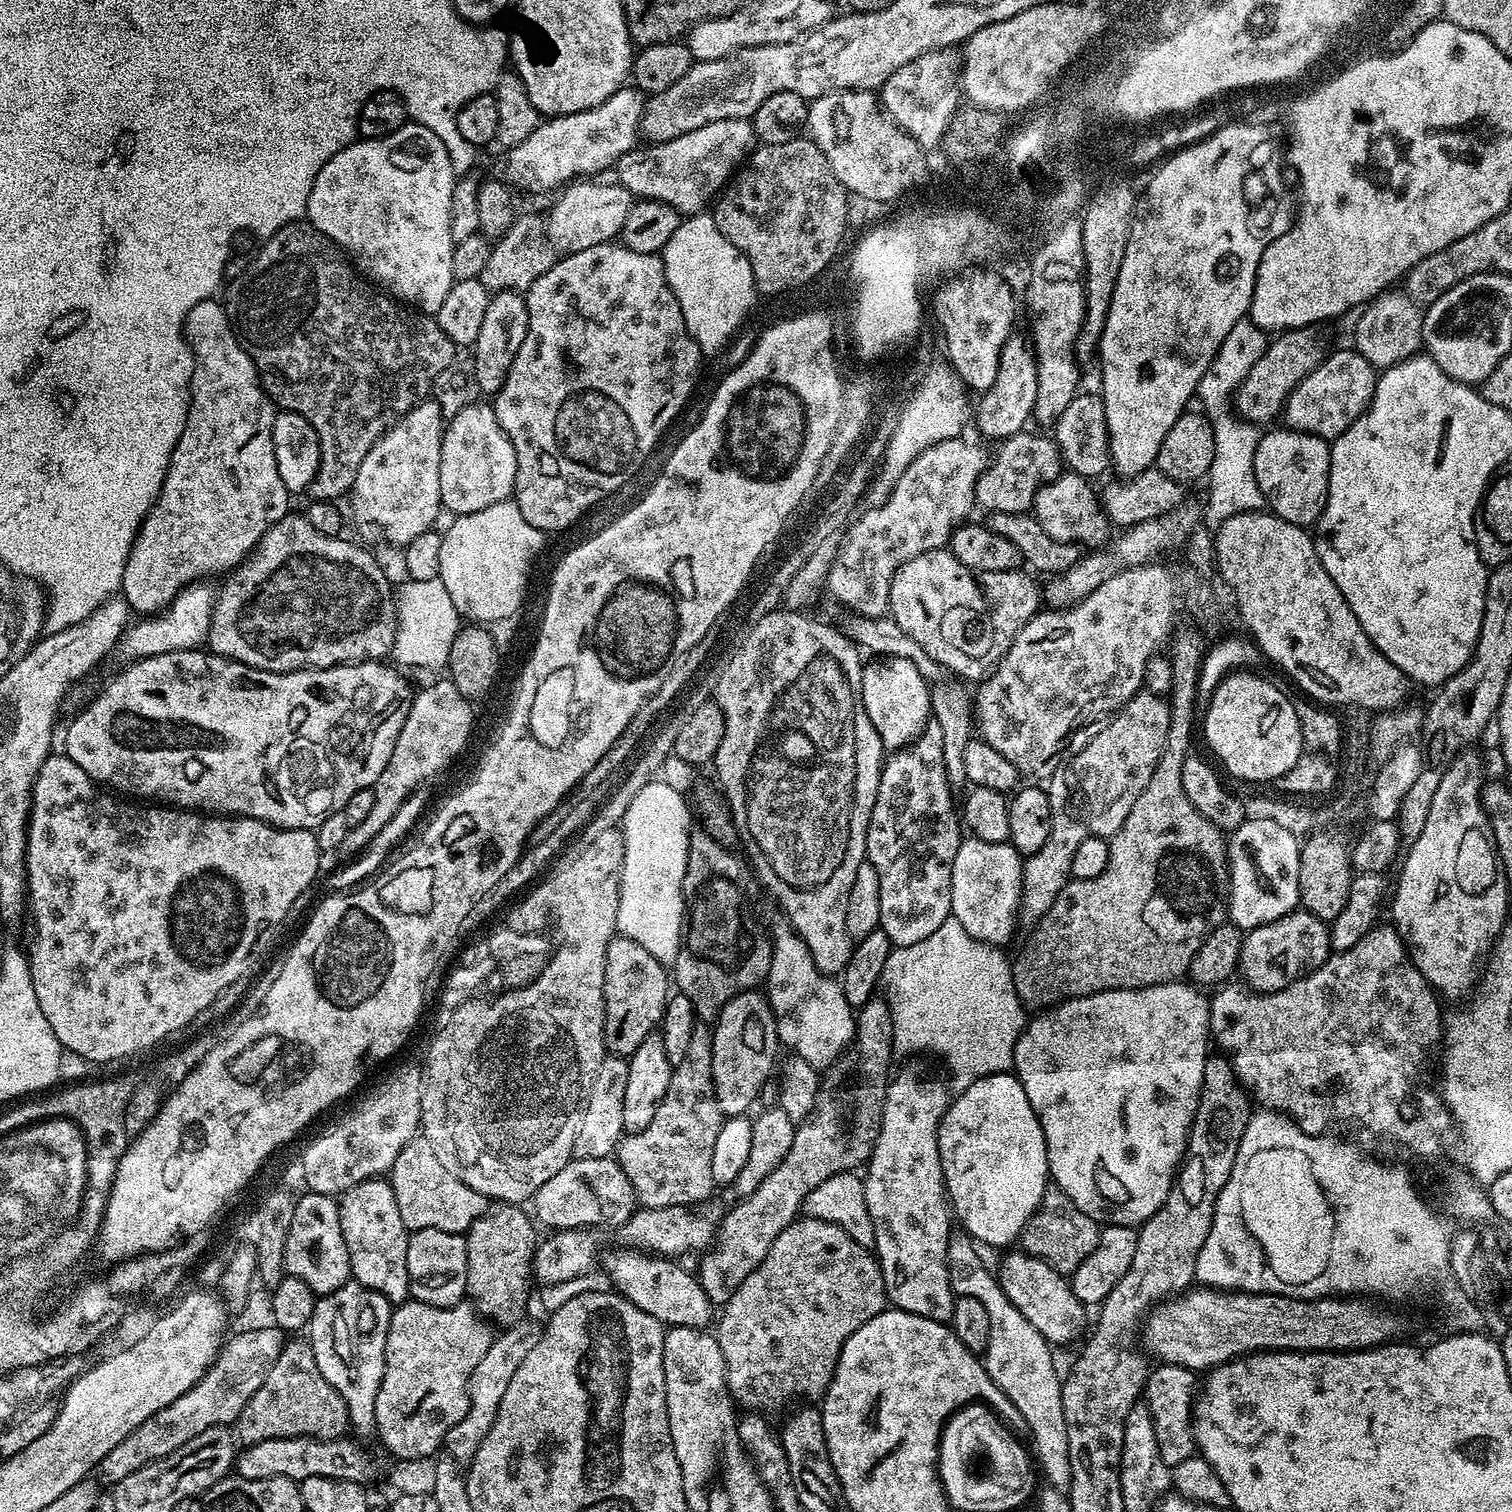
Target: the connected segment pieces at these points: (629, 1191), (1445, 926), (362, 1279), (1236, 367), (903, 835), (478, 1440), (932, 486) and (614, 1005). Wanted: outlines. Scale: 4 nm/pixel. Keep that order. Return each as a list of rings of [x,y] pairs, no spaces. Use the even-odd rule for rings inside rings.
[[[573,1158],[535,1192],[530,1208],[535,1219],[548,1230],[584,1230],[592,1226],[588,1224],[624,1225],[637,1211],[638,1201],[630,1180],[615,1159]]]
[[[1476,750],[1461,752],[1444,769],[1442,782],[1438,782],[1438,791],[1434,794],[1434,802],[1430,802],[1426,826],[1422,826],[1422,834],[1411,841],[1409,848],[1412,849],[1409,850],[1408,857],[1407,852],[1403,857],[1404,869],[1400,872],[1396,897],[1392,900],[1391,923],[1396,933],[1408,945],[1414,966],[1418,966],[1420,973],[1445,1001],[1473,995],[1482,976],[1482,961],[1491,953],[1500,931],[1509,919],[1510,882],[1504,876],[1504,869],[1500,867],[1492,827],[1484,804],[1480,801],[1480,791],[1486,783],[1484,760],[1472,751]]]
[[[384,1178],[358,1182],[358,1186],[339,1197],[338,1203],[351,1279],[382,1294],[392,1306],[403,1304],[410,1296],[406,1270],[410,1229],[402,1222],[402,1214],[398,1214],[398,1202],[391,1183]]]
[[[1244,317],[1226,334],[1218,354],[1202,374],[1196,387],[1196,396],[1214,430],[1214,462],[1206,477],[1208,484],[1208,508],[1203,509],[1202,520],[1212,530],[1220,527],[1226,518],[1243,512],[1259,512],[1265,507],[1264,495],[1254,478],[1254,450],[1262,435],[1257,425],[1241,420],[1234,411],[1234,397],[1238,386],[1250,374],[1250,369],[1262,358],[1270,340],[1267,333],[1253,319]]]
[[[932,718],[929,719],[928,725],[925,726],[923,732],[908,747],[893,751],[885,759],[884,766],[880,769],[878,798],[874,802],[874,810],[868,823],[868,850],[866,860],[867,863],[874,866],[874,870],[878,870],[878,894],[882,898],[879,931],[884,932],[886,938],[890,938],[890,942],[897,948],[914,946],[914,942],[922,942],[922,938],[930,938],[930,934],[934,934],[934,930],[938,930],[938,926],[942,926],[942,922],[946,922],[952,916],[952,871],[954,870],[954,858],[958,854],[962,839],[962,820],[958,815],[957,801],[955,804],[952,801],[952,797],[954,797],[954,791],[950,782],[947,780],[946,765],[942,750],[941,727]]]
[[[525,1318],[519,1320],[517,1324],[507,1325],[504,1332],[493,1339],[490,1350],[486,1350],[482,1362],[474,1366],[474,1374],[470,1374],[468,1379],[468,1409],[466,1418],[452,1425],[450,1431],[444,1436],[443,1447],[447,1455],[460,1466],[467,1465],[474,1458],[478,1446],[482,1446],[482,1438],[490,1434],[490,1426],[494,1426],[494,1418],[498,1418],[498,1406],[502,1406],[502,1394],[506,1394],[506,1386],[510,1386],[510,1378],[514,1378],[514,1373],[518,1371],[518,1366],[522,1366],[522,1361],[534,1346],[542,1338],[544,1329],[541,1321]]]
[[[945,438],[922,450],[918,458],[904,468],[904,473],[896,477],[896,484],[888,497],[872,506],[876,508],[866,509],[860,517],[857,515],[847,525],[837,558],[830,566],[826,592],[838,603],[845,604],[849,613],[858,616],[885,615],[890,602],[890,582],[896,571],[918,554],[941,551],[951,541],[953,531],[969,519],[968,511],[976,504],[976,483],[989,461],[989,453],[984,453],[976,444],[967,444],[964,438]]]
[[[622,935],[608,941],[604,959],[604,1046],[613,1056],[630,1057],[664,1019],[664,1005],[670,995],[670,976],[638,942]]]

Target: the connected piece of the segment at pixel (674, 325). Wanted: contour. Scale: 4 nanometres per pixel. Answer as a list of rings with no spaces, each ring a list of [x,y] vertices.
[[[609,242],[607,244],[599,244],[598,246],[590,246],[586,250],[578,250],[577,252],[567,253],[563,258],[557,259],[554,266],[550,266],[550,270],[546,270],[546,274],[542,274],[542,278],[538,278],[528,288],[526,293],[526,299],[528,303],[528,329],[526,330],[526,336],[522,341],[522,346],[518,349],[518,354],[514,357],[513,365],[510,366],[510,374],[506,374],[506,382],[502,386],[500,392],[495,393],[494,407],[496,409],[496,417],[498,422],[502,426],[502,430],[506,430],[506,434],[510,438],[510,442],[514,446],[514,454],[516,455],[516,487],[514,489],[514,501],[521,508],[522,516],[526,518],[527,522],[530,522],[531,526],[537,528],[538,531],[545,534],[551,534],[551,532],[560,532],[563,528],[568,528],[580,515],[583,514],[587,508],[592,508],[599,502],[603,496],[608,496],[611,492],[616,492],[632,475],[635,474],[639,468],[645,467],[646,461],[650,453],[657,447],[656,444],[660,440],[660,435],[664,432],[664,427],[668,423],[675,421],[680,416],[681,412],[685,409],[689,403],[690,397],[693,395],[693,388],[698,383],[698,375],[696,371],[700,368],[700,359],[702,359],[702,353],[700,347],[697,346],[696,340],[688,332],[686,322],[682,318],[682,310],[678,306],[678,298],[672,293],[672,287],[668,285],[668,279],[664,273],[664,261],[659,255],[656,254],[642,254],[641,252],[635,252],[629,248],[624,247],[619,242]]]

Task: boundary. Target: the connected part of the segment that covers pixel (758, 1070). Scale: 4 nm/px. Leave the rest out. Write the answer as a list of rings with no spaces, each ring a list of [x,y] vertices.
[[[763,991],[738,994],[720,1010],[712,1028],[712,1081],[714,1094],[725,1117],[743,1116],[769,1083],[776,1064],[776,1019]]]

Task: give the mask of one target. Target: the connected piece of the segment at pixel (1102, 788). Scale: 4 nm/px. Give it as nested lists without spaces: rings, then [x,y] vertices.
[[[1141,690],[1126,702],[1124,707],[1113,716],[1111,722],[1085,746],[1078,755],[1061,764],[1060,768],[1047,781],[1046,791],[1050,798],[1050,838],[1033,856],[1023,861],[1022,882],[1020,883],[1020,910],[1018,920],[1021,925],[1034,926],[1050,910],[1054,898],[1068,885],[1072,875],[1074,850],[1086,842],[1086,838],[1102,836],[1111,838],[1120,829],[1122,822],[1126,822],[1126,814],[1138,802],[1138,794],[1146,790],[1146,782],[1150,782],[1150,774],[1154,774],[1154,766],[1158,766],[1158,758],[1168,741],[1170,730],[1170,710],[1165,697],[1155,696],[1150,691]]]

